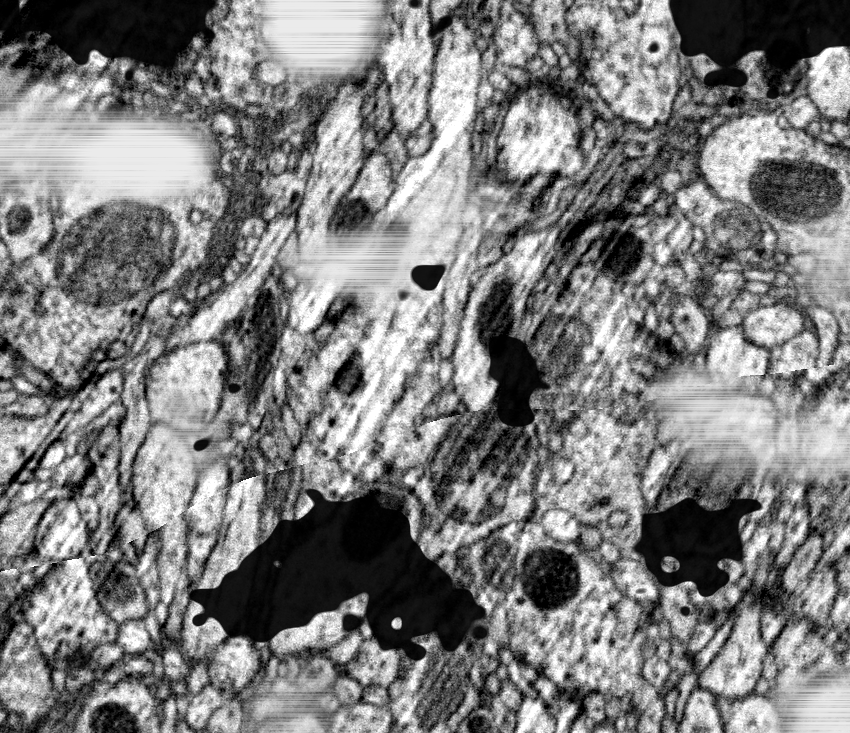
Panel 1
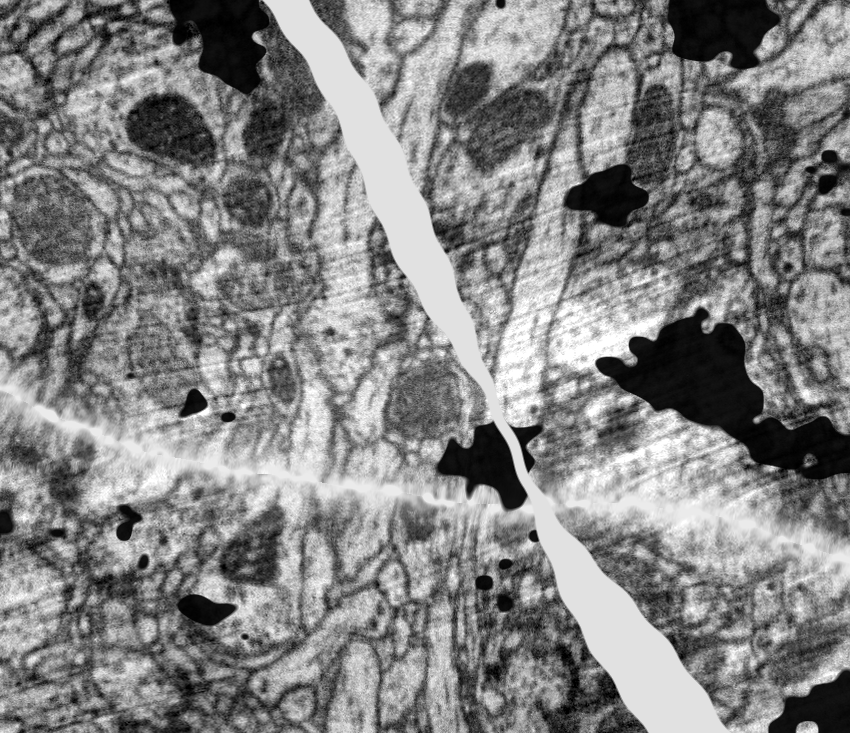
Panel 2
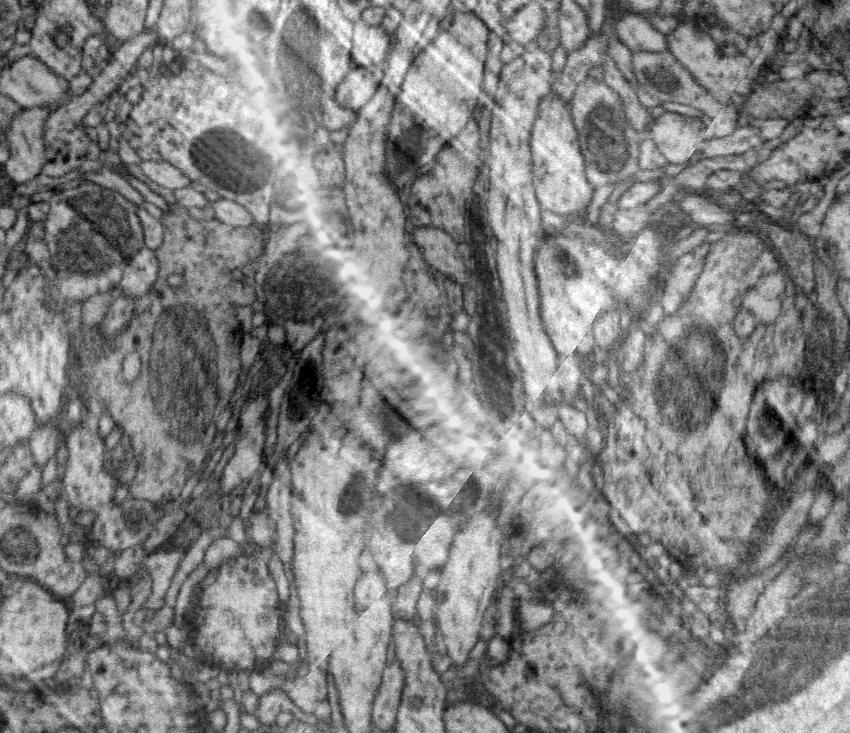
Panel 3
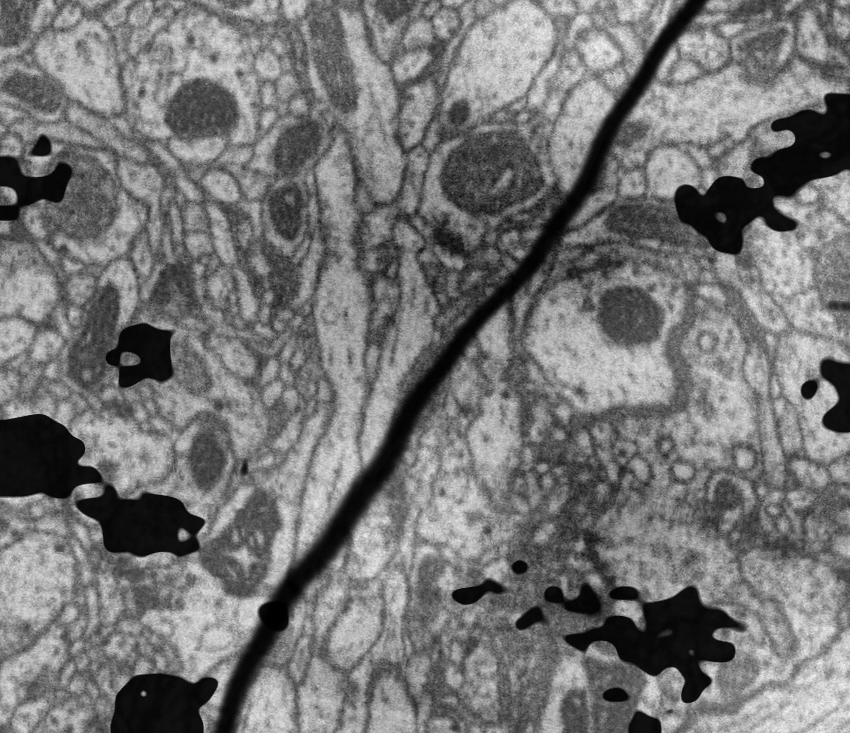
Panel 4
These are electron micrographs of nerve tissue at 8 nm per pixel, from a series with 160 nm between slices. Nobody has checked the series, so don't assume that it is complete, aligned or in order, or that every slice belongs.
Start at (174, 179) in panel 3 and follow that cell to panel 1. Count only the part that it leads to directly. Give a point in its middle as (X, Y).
(633, 580)

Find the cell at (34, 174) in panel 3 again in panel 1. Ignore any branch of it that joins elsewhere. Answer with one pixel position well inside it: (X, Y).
(734, 673)

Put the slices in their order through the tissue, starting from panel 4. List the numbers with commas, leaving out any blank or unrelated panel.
4, 2, 3, 1

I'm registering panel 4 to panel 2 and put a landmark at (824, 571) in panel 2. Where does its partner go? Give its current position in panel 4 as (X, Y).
(745, 617)

